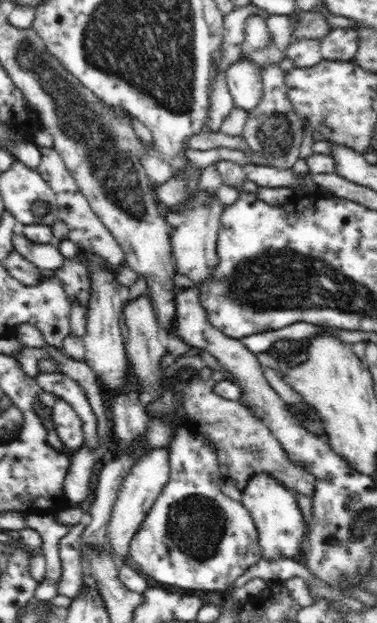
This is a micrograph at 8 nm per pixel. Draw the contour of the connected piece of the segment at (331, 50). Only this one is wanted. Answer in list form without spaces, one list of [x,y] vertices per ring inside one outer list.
[[[332,28],[321,38],[320,51],[328,61],[350,61],[358,51],[358,32],[355,28]]]

